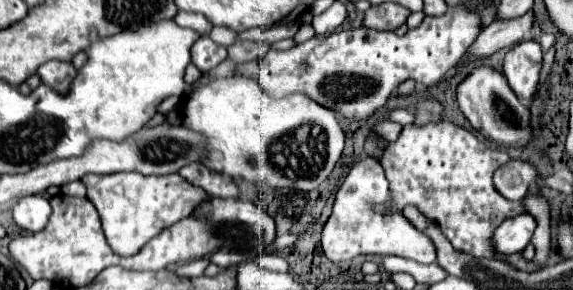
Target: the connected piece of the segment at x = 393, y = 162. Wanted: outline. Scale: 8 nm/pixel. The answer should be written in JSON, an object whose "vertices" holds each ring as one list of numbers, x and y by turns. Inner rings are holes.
{"vertices":[[430,123,424,127,406,125,396,143,382,153,382,167,390,181,392,201,398,209,416,205,434,219,454,249,476,258,493,258,492,236,506,218,524,211,520,201,506,201,492,183,492,173,510,161,506,151,488,149,474,133,450,123]]}

